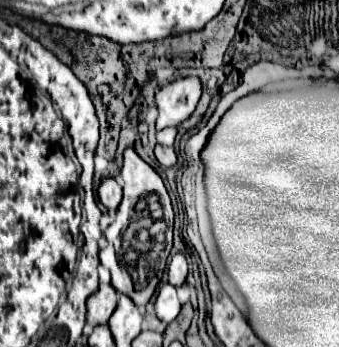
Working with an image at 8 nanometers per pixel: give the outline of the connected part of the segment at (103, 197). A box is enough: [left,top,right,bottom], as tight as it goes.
[97,179,121,211]

